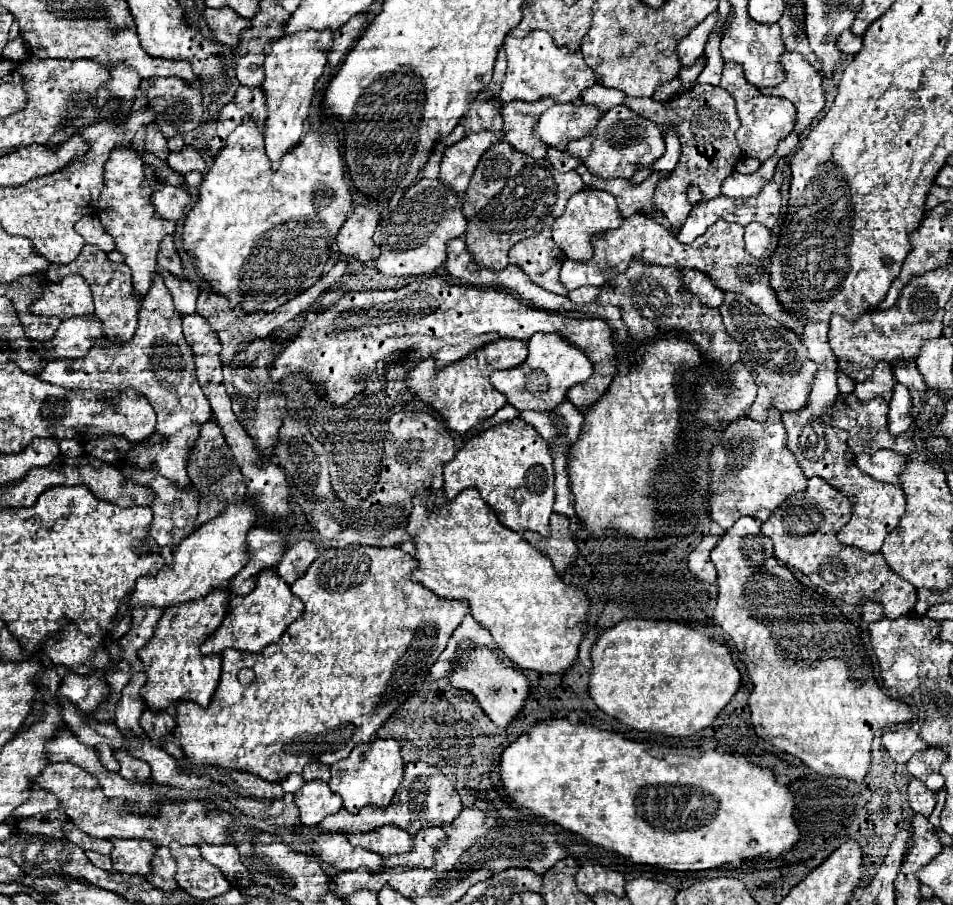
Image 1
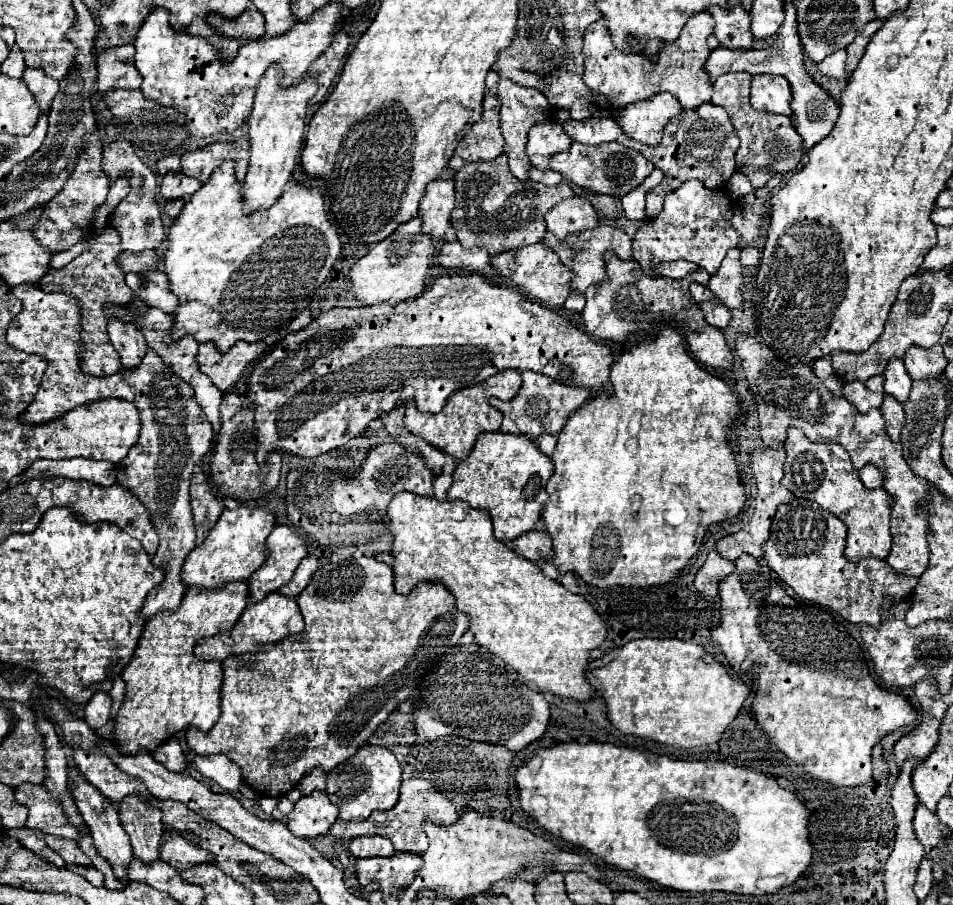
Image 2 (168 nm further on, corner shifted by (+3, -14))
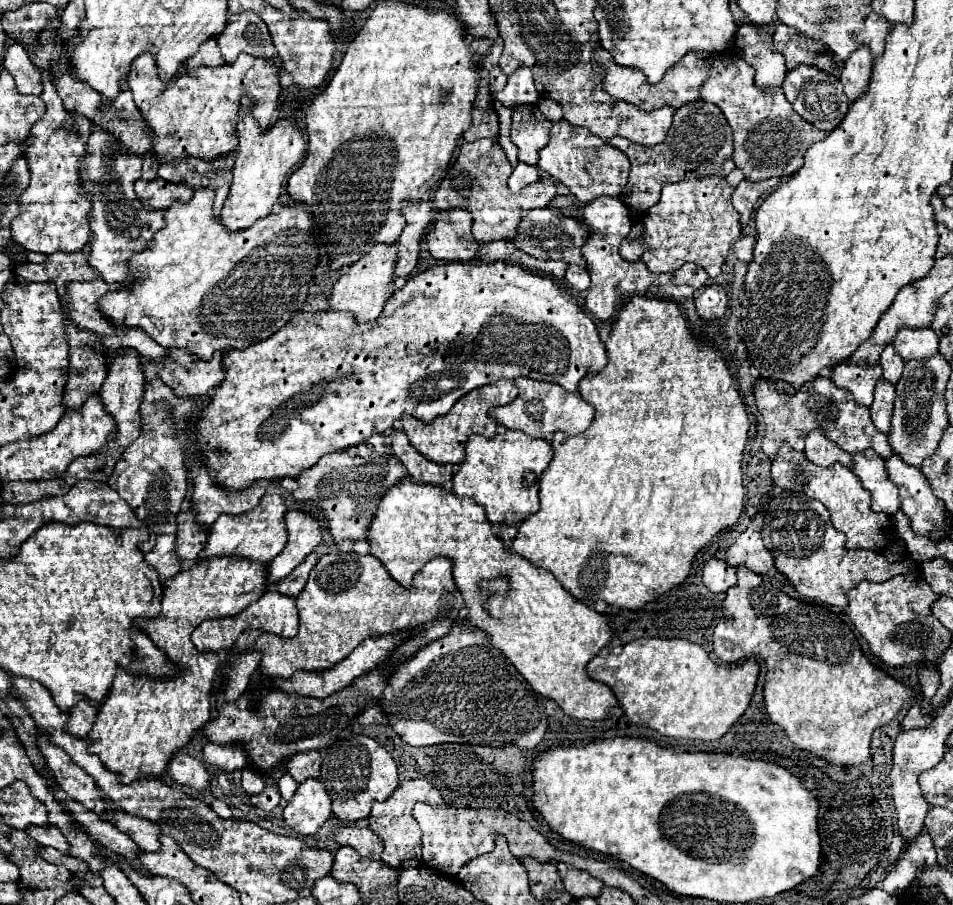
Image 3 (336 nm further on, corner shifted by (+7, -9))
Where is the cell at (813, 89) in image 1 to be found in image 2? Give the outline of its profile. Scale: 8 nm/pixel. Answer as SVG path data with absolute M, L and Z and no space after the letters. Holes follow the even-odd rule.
M760 74L752 78L752 106L756 110L792 116L790 100L792 100L792 90L784 76Z

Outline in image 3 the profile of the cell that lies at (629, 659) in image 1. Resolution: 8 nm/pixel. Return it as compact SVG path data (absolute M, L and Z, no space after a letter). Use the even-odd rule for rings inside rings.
M634 639L624 645L622 653L610 653L606 657L596 655L588 667L586 673L590 679L600 681L612 689L612 693L618 699L620 709L634 725L650 727L666 737L674 739L698 739L698 741L716 741L720 739L730 725L748 709L748 703L752 699L760 665L754 659L748 659L740 665L726 665L726 663L714 663L708 653L688 641L688 639Z

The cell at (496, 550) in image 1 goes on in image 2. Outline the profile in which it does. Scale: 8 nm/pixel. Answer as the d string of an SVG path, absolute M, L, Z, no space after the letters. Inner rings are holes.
M402 492L402 494L396 494L388 506L388 518L390 518L390 532L394 536L394 542L392 542L392 556L394 556L394 564L392 564L392 570L394 570L394 586L396 586L396 592L398 594L408 594L420 580L438 580L442 584L446 584L446 588L454 594L456 598L456 606L466 612L470 616L470 630L474 632L474 638L476 638L476 644L486 648L488 652L500 656L508 666L512 666L524 680L528 682L534 682L540 690L548 690L552 692L554 696L560 696L560 698L574 698L574 700L580 700L580 702L588 702L596 690L588 684L586 680L586 664L588 664L588 658L590 658L590 650L594 648L600 648L604 638L606 638L606 624L602 622L602 618L596 614L596 610L590 606L590 602L584 598L584 596L578 596L578 594L572 594L568 592L558 580L554 578L548 578L542 568L530 560L524 560L522 556L518 556L516 552L512 552L504 542L496 540L494 538L494 532L492 532L492 520L488 516L488 512L484 510L474 510L470 508L466 502L462 500L454 500L454 502L448 502L448 500L436 500L436 498L424 498L424 496L416 496L416 494L410 494L410 492Z

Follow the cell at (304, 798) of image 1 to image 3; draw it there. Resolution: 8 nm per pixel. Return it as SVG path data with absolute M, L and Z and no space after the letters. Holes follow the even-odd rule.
M306 779L282 813L288 827L300 835L314 835L330 817L330 797L320 779Z

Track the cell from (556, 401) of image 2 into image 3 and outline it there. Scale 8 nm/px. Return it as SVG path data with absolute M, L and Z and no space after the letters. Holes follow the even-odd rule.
M516 377L514 379L518 387L518 397L504 405L504 407L492 407L490 415L502 423L506 429L518 429L530 437L542 437L548 439L554 431L564 433L582 433L590 427L594 417L594 407L586 403L578 393L568 393L556 383L536 381L528 377Z

